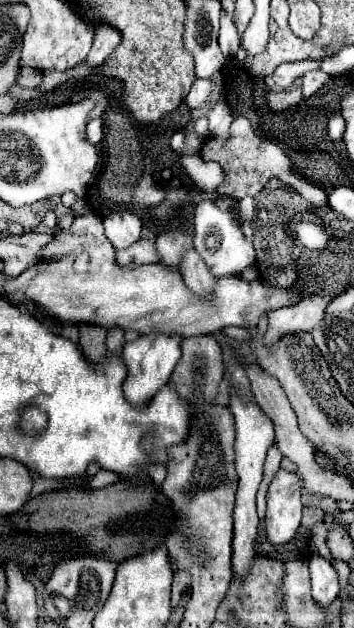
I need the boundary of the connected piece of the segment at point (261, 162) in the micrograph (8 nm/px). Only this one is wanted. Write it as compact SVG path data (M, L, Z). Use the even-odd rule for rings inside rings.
M236 117L230 125L230 133L232 133L232 137L230 137L228 143L220 143L218 139L208 139L204 143L202 151L200 151L200 157L204 161L220 163L220 167L226 175L224 183L216 189L218 195L228 195L232 199L242 199L246 195L256 195L256 193L260 193L260 189L266 185L266 181L270 177L276 177L282 183L290 185L298 195L302 195L314 207L326 207L328 205L328 193L322 187L316 187L316 185L308 183L306 179L302 179L298 173L294 173L292 163L284 155L284 151L278 145L274 145L272 141L258 137L246 117Z

